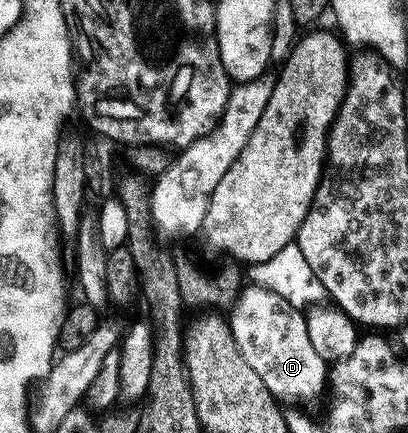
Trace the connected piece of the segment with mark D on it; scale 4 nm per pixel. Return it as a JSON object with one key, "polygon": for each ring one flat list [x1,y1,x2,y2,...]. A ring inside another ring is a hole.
{"polygon":[[255,285,241,286,235,299,230,314,232,336,242,357,246,357,246,365,262,377,268,392,285,401,310,399,322,391,326,385,326,361,314,353,304,315,298,308,278,297,278,293]]}

